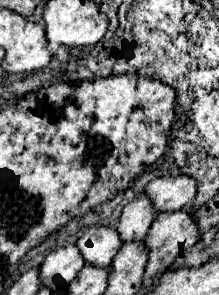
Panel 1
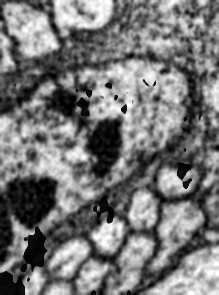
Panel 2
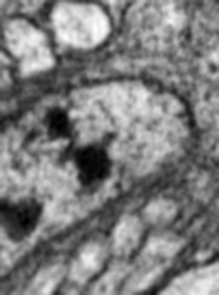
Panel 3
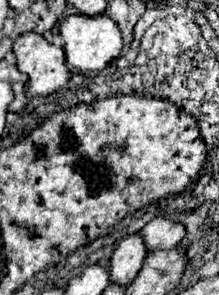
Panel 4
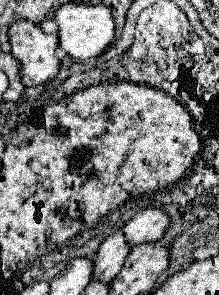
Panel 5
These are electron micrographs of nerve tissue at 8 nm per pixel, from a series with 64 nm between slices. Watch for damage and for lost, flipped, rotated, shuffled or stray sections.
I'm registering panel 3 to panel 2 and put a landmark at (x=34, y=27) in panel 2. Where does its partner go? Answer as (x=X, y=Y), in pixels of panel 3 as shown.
(x=29, y=42)

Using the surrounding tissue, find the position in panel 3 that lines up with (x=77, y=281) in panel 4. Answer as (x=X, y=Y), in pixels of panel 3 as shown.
(x=68, y=267)

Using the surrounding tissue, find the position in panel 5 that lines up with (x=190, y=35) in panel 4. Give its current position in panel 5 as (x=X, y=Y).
(x=180, y=20)

